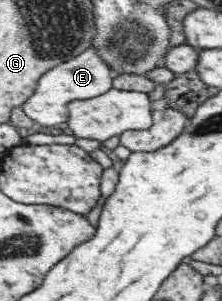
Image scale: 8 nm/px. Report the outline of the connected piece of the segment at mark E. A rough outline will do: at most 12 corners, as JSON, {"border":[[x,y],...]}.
{"border":[[93,46],[45,71],[20,106],[43,127],[112,88]]}

